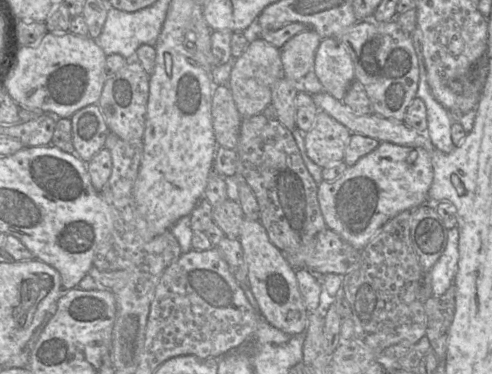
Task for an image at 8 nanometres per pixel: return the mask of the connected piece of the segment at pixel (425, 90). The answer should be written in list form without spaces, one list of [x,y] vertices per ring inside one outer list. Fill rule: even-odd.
[[[418,27],[411,34],[411,38],[419,66],[416,97],[425,103],[427,111],[426,134],[437,149],[444,153],[450,153],[455,147],[451,138],[451,126],[454,120],[452,120],[451,113],[433,97],[430,91],[422,52],[422,32]]]

